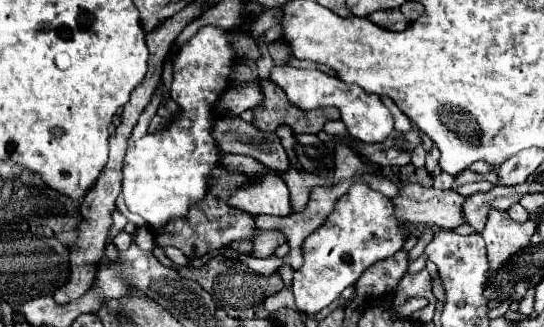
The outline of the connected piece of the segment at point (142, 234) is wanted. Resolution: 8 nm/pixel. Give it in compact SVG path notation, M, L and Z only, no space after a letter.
M145 224L135 228L133 240L135 240L135 244L137 244L141 250L145 250L145 252L151 252L151 250L155 248L155 242L153 242L153 234L151 234L151 230L149 230Z

